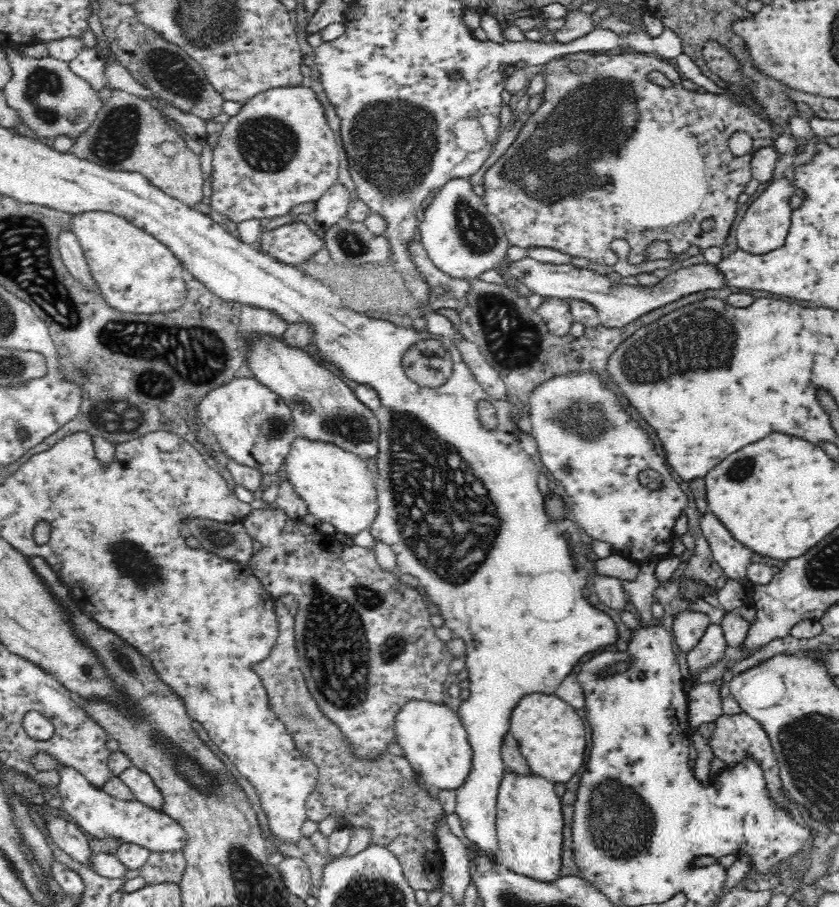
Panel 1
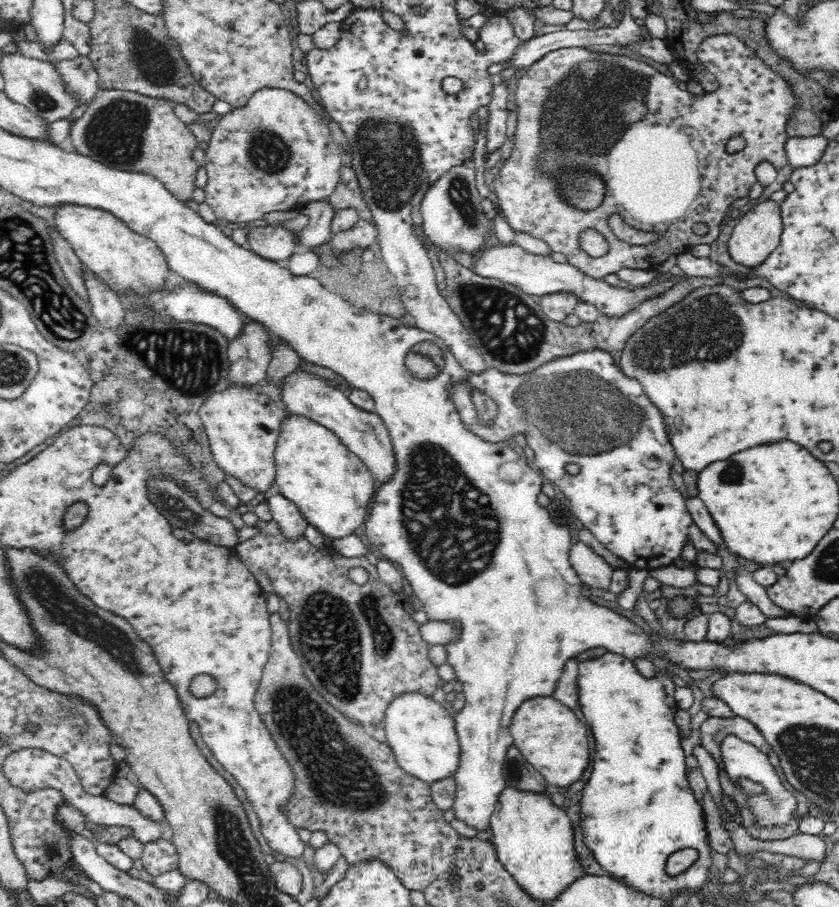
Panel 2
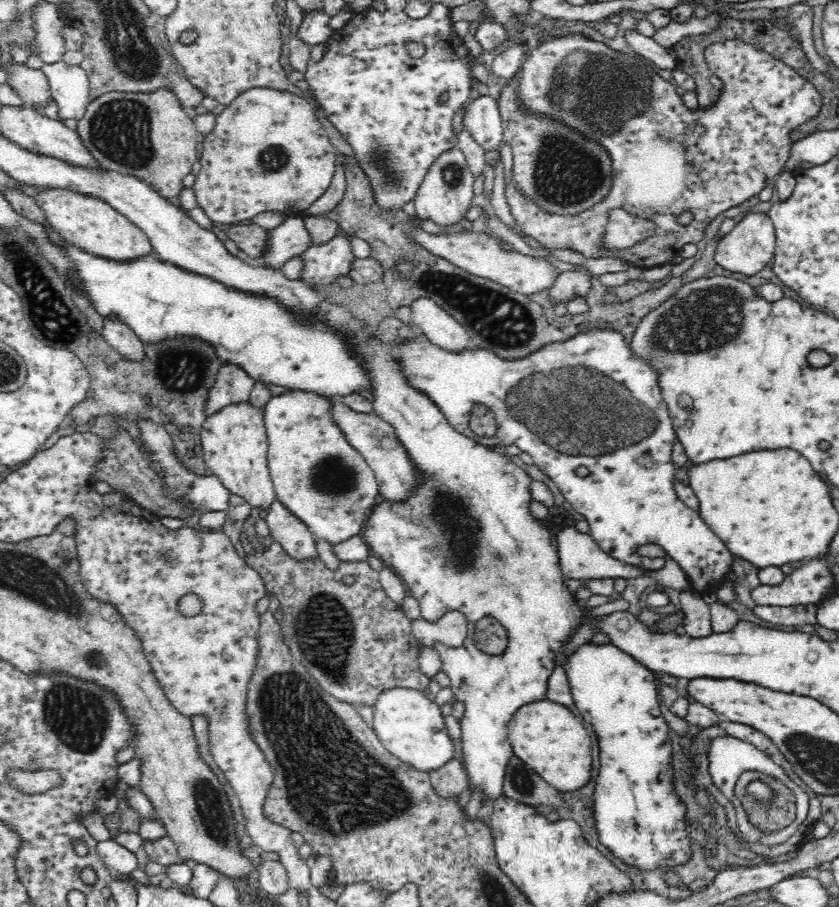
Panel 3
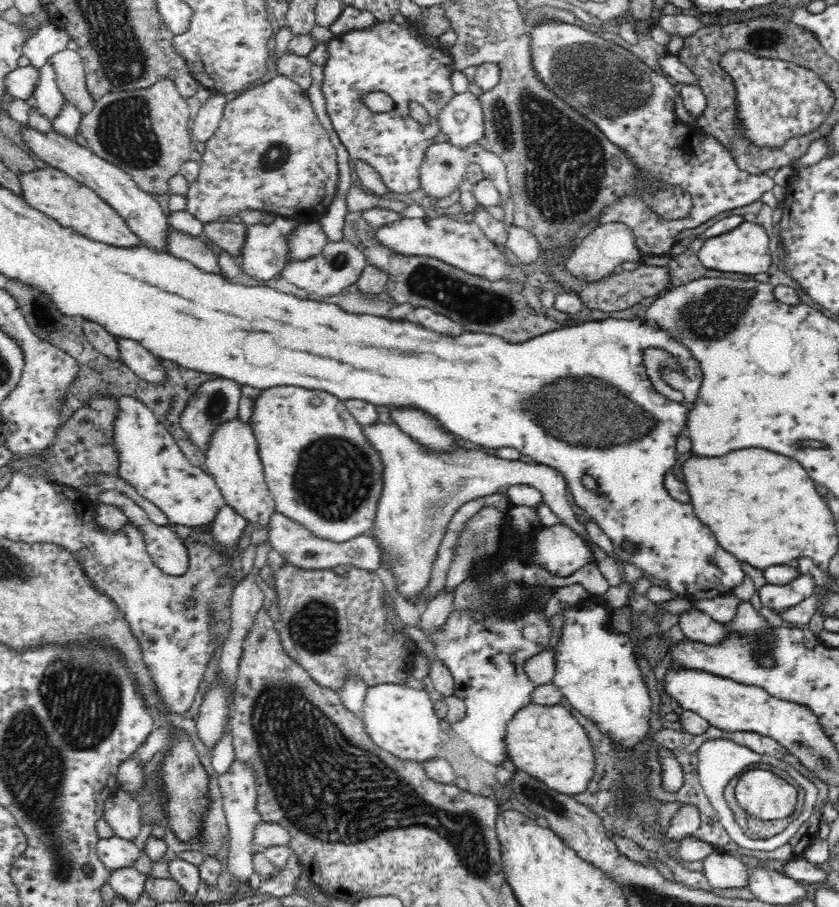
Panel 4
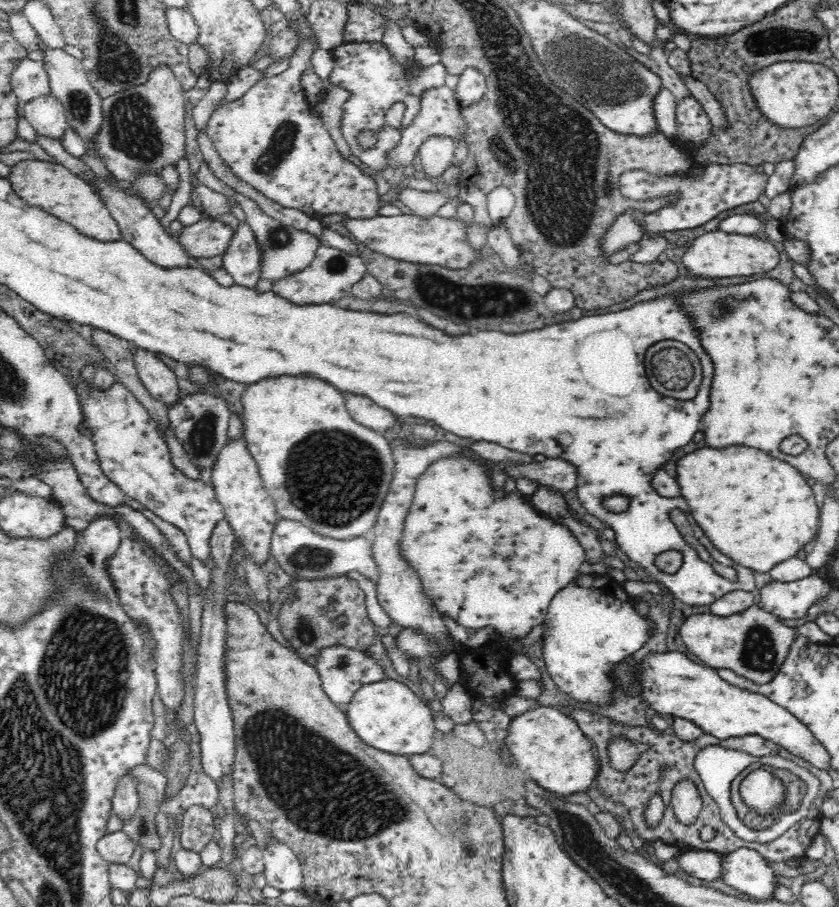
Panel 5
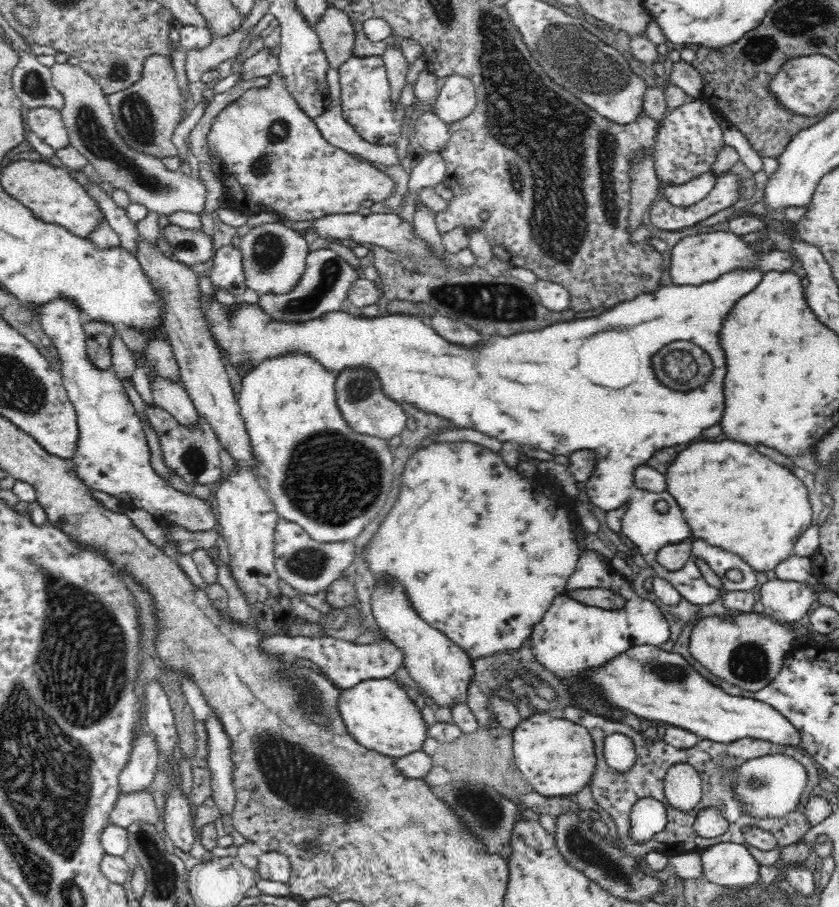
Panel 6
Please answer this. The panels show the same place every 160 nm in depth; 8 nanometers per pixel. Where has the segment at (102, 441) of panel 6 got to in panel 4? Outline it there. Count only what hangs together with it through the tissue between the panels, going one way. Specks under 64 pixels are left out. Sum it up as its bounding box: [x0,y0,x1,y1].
[115,396,226,534]

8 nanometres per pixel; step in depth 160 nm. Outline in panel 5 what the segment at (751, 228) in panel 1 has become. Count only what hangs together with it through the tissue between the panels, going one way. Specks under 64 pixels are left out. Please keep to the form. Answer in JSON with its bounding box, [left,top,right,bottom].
[682,229,779,279]

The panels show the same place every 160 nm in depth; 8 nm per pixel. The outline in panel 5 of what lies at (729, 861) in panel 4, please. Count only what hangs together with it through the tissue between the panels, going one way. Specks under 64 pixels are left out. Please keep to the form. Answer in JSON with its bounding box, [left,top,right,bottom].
[679,849,724,882]

